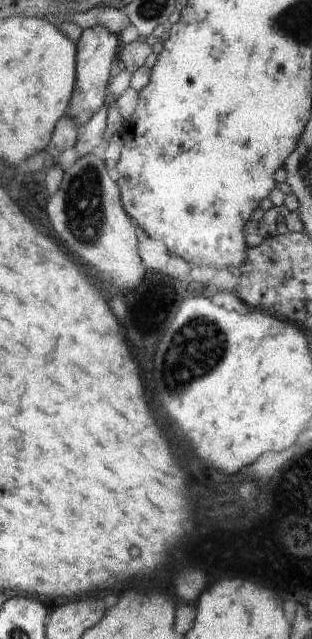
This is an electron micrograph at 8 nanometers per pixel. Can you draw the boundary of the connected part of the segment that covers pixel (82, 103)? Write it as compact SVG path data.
M95 27L83 30L76 43L75 88L65 116L69 117L80 129L104 106L106 88L110 82L111 61L115 58L117 46L119 46L118 37L105 27Z

